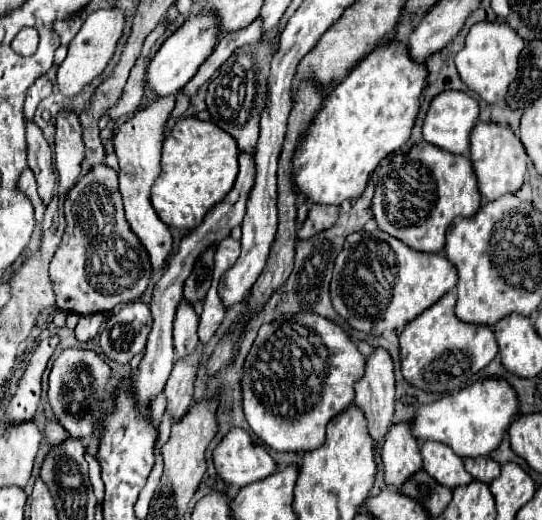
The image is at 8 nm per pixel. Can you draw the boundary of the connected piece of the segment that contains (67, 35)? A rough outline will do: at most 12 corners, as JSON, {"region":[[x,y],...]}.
{"region":[[58,20],[52,28],[67,46],[78,33],[83,20]]}

